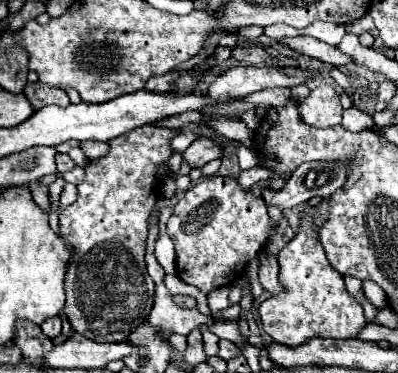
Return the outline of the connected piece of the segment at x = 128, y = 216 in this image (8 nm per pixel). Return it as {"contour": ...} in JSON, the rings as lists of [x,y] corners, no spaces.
{"contour":[[[156,125],[136,127],[134,131],[108,141],[110,151],[106,157],[94,159],[86,165],[84,181],[78,185],[78,199],[60,213],[60,235],[74,247],[72,261],[66,271],[66,305],[62,315],[70,321],[72,329],[94,341],[120,343],[134,331],[142,319],[148,317],[154,303],[154,281],[146,271],[144,253],[148,237],[148,217],[160,195],[160,181],[156,177],[158,167],[170,159],[170,141],[178,129],[166,129]]]}

